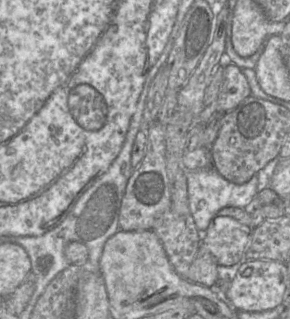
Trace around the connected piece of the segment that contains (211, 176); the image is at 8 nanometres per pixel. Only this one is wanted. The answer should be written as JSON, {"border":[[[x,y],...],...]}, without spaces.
{"border":[[[214,168],[187,170],[187,192],[190,213],[200,232],[204,232],[214,216],[225,207],[244,208],[257,195],[258,176],[255,174],[244,184],[235,184],[226,180]]]}

